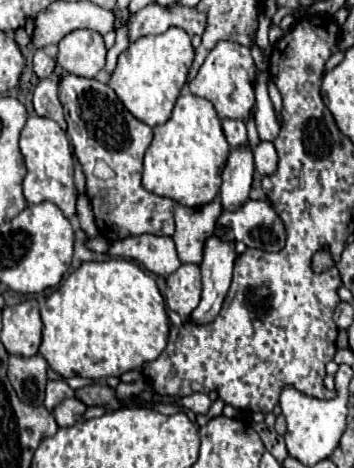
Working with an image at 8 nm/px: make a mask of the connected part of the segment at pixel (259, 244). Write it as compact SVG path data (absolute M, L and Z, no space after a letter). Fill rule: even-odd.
M248 200L238 212L224 212L218 224L230 224L236 240L248 248L280 252L286 246L286 228L274 208L262 200Z

